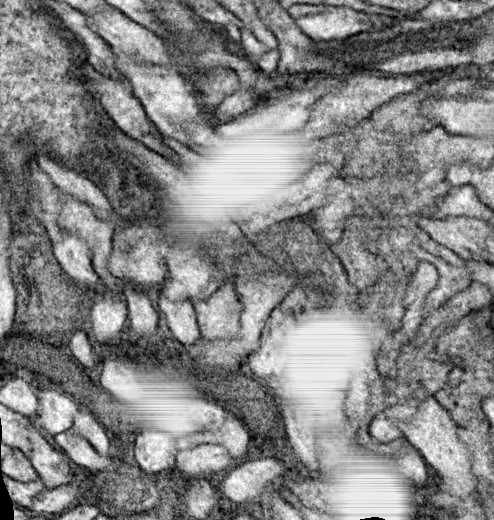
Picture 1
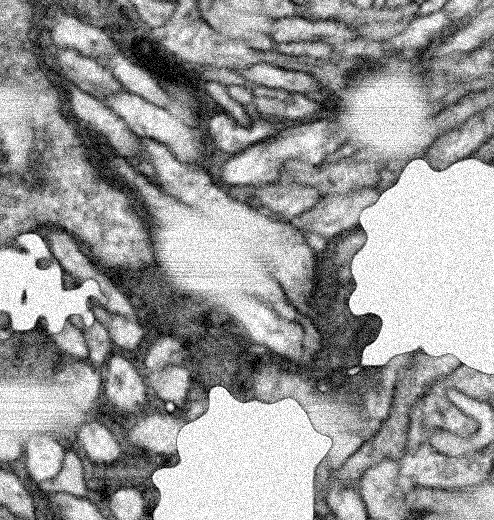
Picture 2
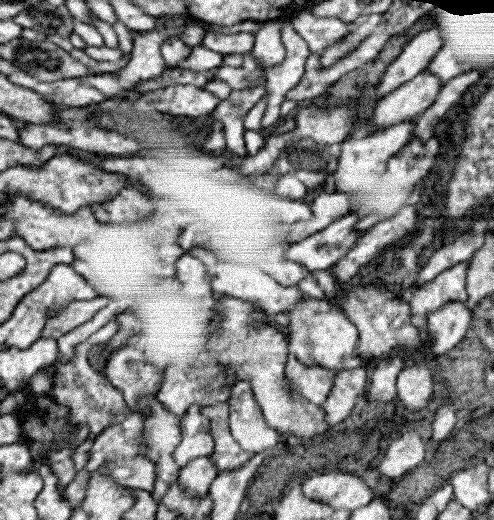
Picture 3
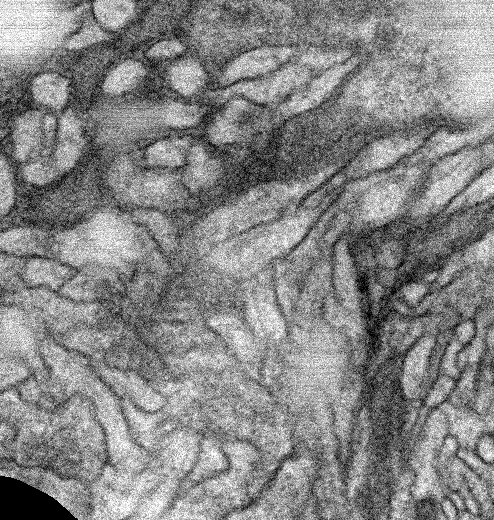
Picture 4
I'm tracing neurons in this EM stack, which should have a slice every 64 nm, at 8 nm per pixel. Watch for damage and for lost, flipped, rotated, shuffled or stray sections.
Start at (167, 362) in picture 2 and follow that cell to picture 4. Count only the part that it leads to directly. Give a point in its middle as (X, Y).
(200, 172)

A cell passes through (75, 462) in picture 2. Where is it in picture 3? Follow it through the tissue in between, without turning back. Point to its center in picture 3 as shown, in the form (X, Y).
(428, 510)

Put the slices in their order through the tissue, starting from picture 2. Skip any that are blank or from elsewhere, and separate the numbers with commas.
2, 4, 1, 3

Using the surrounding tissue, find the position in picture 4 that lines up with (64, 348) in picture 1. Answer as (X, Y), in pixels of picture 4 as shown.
(172, 32)

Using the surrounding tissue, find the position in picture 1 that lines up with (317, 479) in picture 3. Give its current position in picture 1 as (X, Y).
(207, 402)

